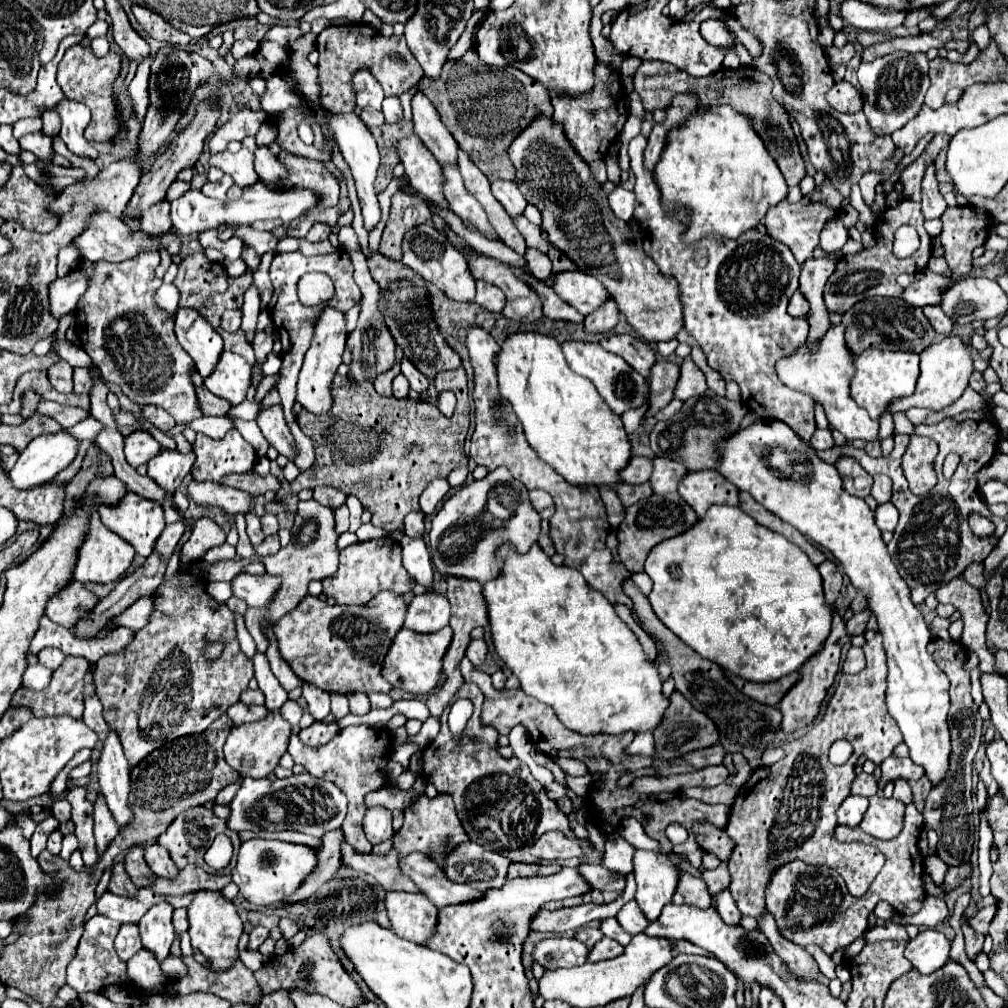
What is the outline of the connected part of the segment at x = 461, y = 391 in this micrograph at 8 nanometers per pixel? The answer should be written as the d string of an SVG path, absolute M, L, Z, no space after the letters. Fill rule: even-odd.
M460 366L460 370L439 372L435 386L440 392L454 392L458 398L452 418L444 418L436 406L422 400L380 396L372 388L372 382L350 390L346 376L336 378L332 382L334 402L326 414L314 416L308 410L300 410L296 414L300 430L314 440L316 460L310 470L290 482L292 492L330 484L346 496L356 496L372 514L374 526L388 532L400 528L408 512L420 510L418 496L434 478L446 478L456 466L468 464L464 440L470 426L470 404L464 368ZM322 458L334 458L328 462L332 470L322 470L326 468L326 464L322 466Z

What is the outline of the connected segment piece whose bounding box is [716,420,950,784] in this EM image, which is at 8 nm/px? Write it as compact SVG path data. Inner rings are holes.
M766 420L760 424L752 424L748 428L740 428L732 436L720 440L716 444L716 450L720 452L720 458L716 462L716 470L730 480L738 490L750 492L752 498L762 504L766 510L782 518L784 522L792 524L798 528L808 540L820 544L822 548L830 550L838 562L844 566L844 574L850 578L852 586L856 590L862 590L868 600L868 608L872 616L876 616L878 630L884 638L884 650L886 650L886 664L888 664L888 688L886 688L886 704L890 716L898 722L904 742L910 748L910 758L924 766L926 776L930 778L932 784L938 784L944 778L944 772L948 770L948 754L950 754L950 732L948 732L948 678L946 674L938 668L938 664L932 660L928 654L926 646L930 642L930 630L920 614L920 610L912 604L910 600L910 588L904 580L900 580L900 574L886 550L886 544L882 540L882 534L878 526L874 524L874 512L868 508L868 504L858 498L848 494L842 488L842 480L832 464L826 464L820 460L812 448L804 446L796 432L780 422L780 420Z

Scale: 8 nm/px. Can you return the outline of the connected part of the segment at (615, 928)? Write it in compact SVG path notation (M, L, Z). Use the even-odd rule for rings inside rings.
M604 918L604 920L600 920L600 930L604 932L604 936L610 936L610 938L618 940L620 944L628 944L630 942L630 936L624 934L624 930L620 928L620 924L618 924L616 918Z

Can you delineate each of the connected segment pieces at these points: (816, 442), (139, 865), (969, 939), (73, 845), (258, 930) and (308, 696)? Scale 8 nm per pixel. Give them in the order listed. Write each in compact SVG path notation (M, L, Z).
M816 430L810 438L810 444L816 448L816 450L826 450L826 448L832 448L834 446L834 440L832 440L832 434L830 430Z
M130 846L126 856L124 856L124 866L128 876L132 878L132 882L138 888L144 888L148 884L152 884L152 870L148 868L148 864L144 862L144 852L140 846Z
M966 916L960 918L960 928L962 928L964 940L966 940L966 954L970 956L970 960L974 960L974 956L982 950L984 936L978 934L978 932L972 932L972 928L968 926L968 918L966 918Z
M66 834L66 836L62 838L62 850L60 850L60 856L62 856L64 860L68 860L70 854L72 854L76 848L78 848L76 836L74 836L74 834Z
M256 926L252 932L250 932L250 940L248 940L248 950L256 950L264 940L268 938L268 930L262 928L262 926Z
M302 684L302 696L308 702L308 712L314 720L322 722L330 714L330 694L314 684Z

